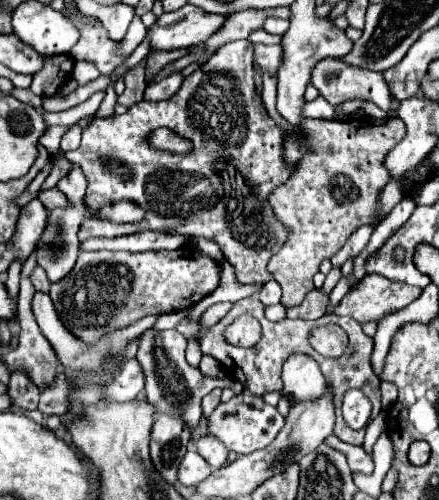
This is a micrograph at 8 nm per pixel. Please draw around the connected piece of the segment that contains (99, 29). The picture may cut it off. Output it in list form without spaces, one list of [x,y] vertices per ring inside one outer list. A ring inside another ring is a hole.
[[[69,16],[69,18],[81,28],[81,38],[73,46],[69,56],[75,58],[75,60],[89,60],[89,62],[93,62],[97,66],[97,70],[103,76],[109,76],[123,62],[123,58],[119,58],[115,54],[119,44],[111,42],[107,38],[107,32],[105,32],[105,28],[101,24],[85,26],[77,18],[73,18],[73,16]]]

